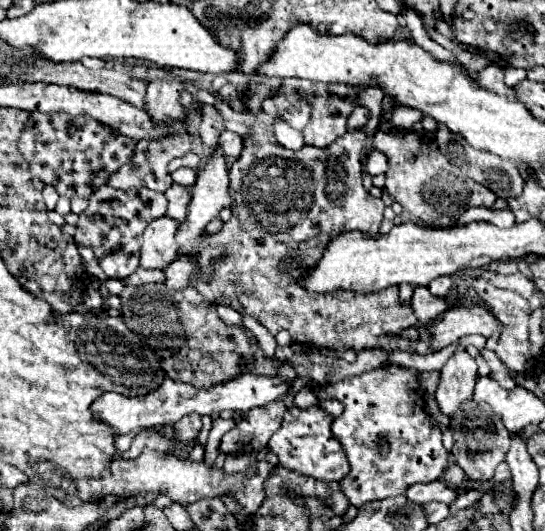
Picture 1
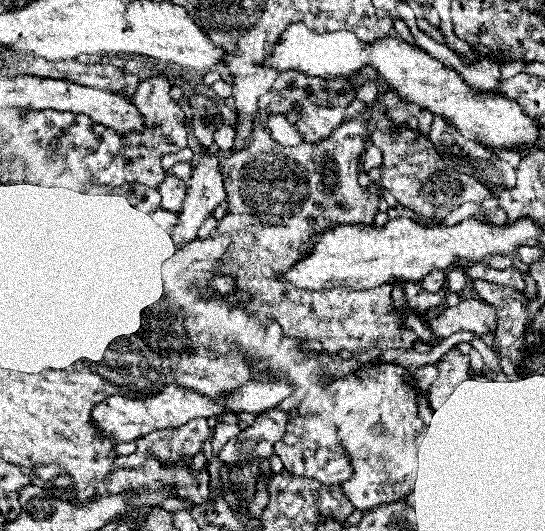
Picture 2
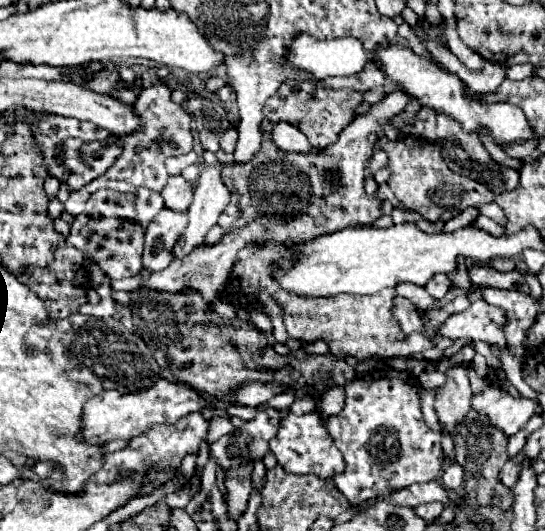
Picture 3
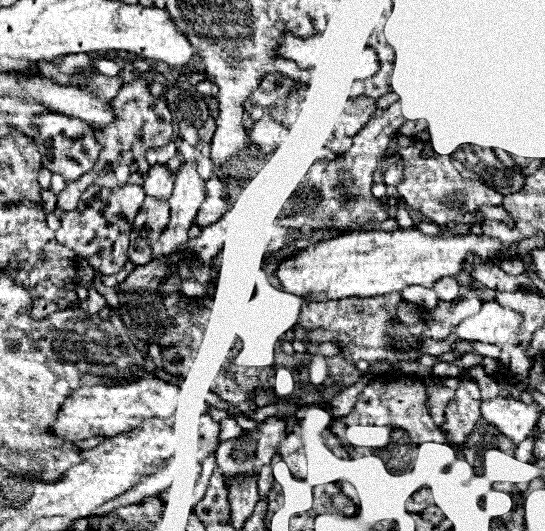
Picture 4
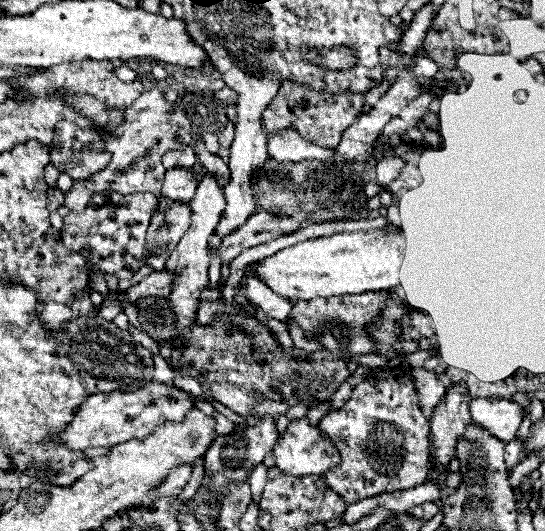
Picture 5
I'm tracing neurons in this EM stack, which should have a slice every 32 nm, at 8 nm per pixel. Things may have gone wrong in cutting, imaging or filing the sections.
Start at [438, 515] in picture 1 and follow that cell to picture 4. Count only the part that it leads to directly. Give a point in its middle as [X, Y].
[434, 515]

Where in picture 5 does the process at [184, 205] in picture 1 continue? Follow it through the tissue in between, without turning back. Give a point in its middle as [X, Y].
[180, 184]

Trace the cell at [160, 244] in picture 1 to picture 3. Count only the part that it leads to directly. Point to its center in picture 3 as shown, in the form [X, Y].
[163, 234]

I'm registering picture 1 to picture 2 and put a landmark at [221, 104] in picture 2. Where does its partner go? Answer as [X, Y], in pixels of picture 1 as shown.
[226, 109]

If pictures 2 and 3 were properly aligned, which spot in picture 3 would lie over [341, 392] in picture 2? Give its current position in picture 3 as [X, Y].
[347, 395]

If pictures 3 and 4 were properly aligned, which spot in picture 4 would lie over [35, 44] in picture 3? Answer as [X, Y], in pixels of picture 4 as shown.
[14, 36]

